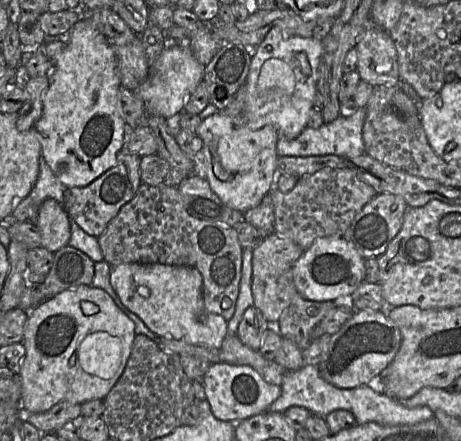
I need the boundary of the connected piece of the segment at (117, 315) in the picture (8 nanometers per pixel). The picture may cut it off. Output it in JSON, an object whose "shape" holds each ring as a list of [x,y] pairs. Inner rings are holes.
{"shape":[[[78,285],[76,287],[62,291],[40,303],[34,309],[28,312],[27,321],[24,327],[24,336],[22,342],[25,346],[26,352],[19,374],[22,384],[21,410],[24,410],[24,412],[27,413],[37,413],[47,411],[61,401],[68,401],[81,405],[86,401],[94,399],[103,400],[123,374],[131,354],[132,344],[135,336],[135,323],[117,306],[113,298],[106,291],[97,287],[93,287],[92,285]],[[86,301],[96,304],[99,307],[99,311],[93,315],[84,314],[81,305]]]}

